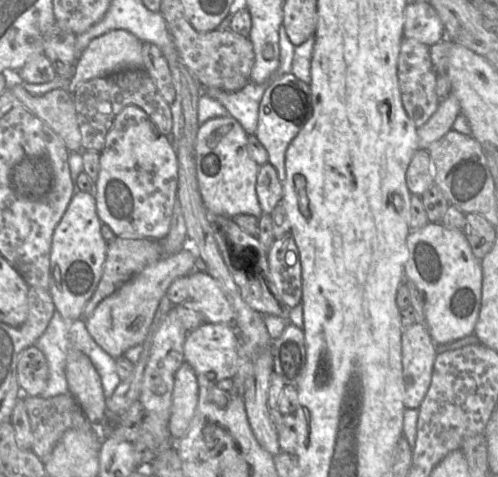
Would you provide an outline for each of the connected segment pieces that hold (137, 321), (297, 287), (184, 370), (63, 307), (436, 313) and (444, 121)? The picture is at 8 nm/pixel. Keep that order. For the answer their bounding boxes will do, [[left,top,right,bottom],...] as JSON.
[[86,248,196,360],[267,232,302,307],[169,361,199,440],[49,189,108,323],[404,222,482,345],[417,92,461,149]]

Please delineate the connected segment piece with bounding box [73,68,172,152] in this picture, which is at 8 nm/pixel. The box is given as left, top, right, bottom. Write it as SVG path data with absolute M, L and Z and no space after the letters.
M144 68L123 69L90 79L74 91L73 99L84 150L102 151L114 118L127 105L143 109L161 134L168 135L172 130L170 104L164 100L154 80Z

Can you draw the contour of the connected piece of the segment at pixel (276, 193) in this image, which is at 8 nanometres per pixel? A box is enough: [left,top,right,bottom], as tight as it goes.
[256,162,283,214]

